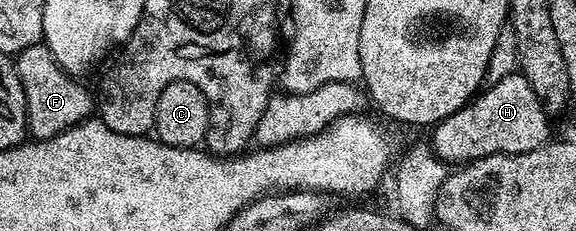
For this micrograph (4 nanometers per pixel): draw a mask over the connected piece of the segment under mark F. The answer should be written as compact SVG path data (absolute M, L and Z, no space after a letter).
M45 43L33 44L17 53L16 67L20 82L24 86L26 124L33 139L47 140L84 120L91 119L96 108L95 97L90 97L90 92L81 84L81 79L71 76L50 57Z

